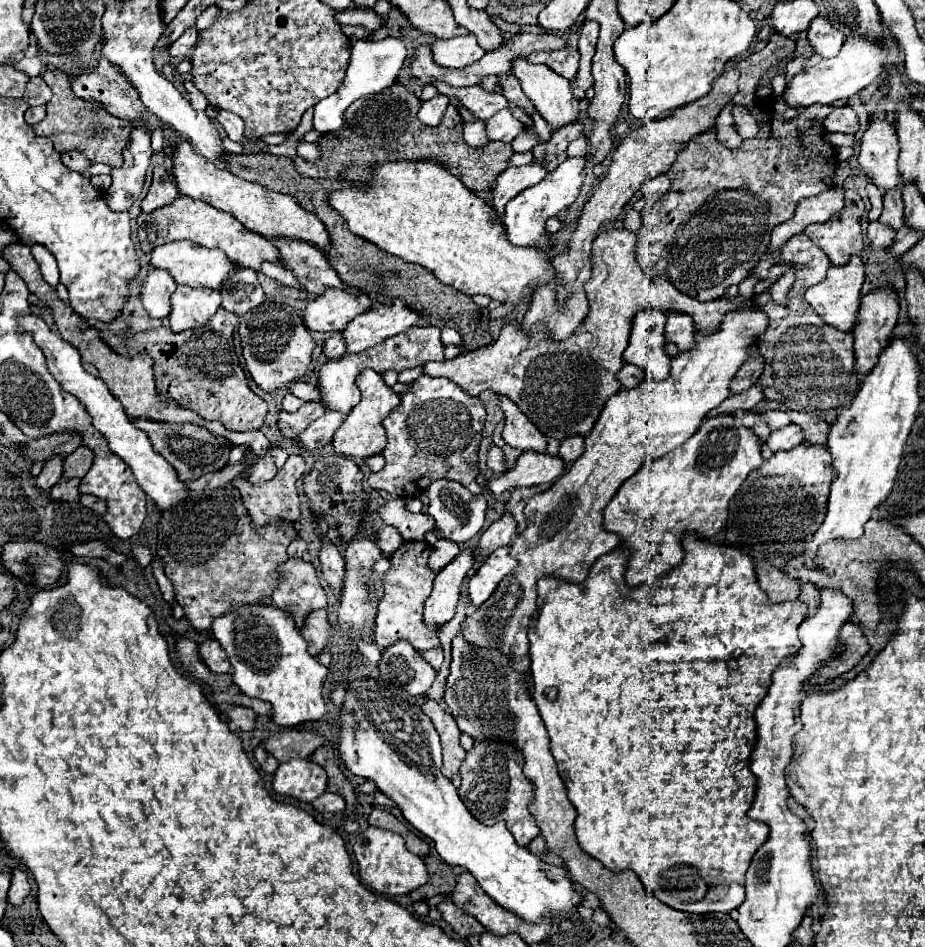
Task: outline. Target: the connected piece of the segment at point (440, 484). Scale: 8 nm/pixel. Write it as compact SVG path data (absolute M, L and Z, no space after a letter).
M447 478L435 480L433 484L429 484L429 488L425 488L423 496L429 498L427 512L435 518L437 530L439 530L441 538L449 538L449 540L453 540L457 544L465 544L465 542L469 542L481 530L483 520L485 520L487 502L485 502L483 496L471 494L461 482L447 480Z

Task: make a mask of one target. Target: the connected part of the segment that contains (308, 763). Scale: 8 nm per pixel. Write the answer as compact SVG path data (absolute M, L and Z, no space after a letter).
M293 758L283 762L275 772L273 790L303 802L313 802L327 790L325 768L311 758Z

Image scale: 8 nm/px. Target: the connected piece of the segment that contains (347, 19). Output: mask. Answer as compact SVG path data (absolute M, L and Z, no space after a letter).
M347 8L341 12L335 12L335 20L339 24L349 24L349 26L363 26L367 30L375 30L385 24L385 20L375 14L373 8Z

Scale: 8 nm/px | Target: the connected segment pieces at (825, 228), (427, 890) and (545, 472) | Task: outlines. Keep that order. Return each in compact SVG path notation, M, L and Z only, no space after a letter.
M855 190L845 192L845 206L823 224L811 224L805 234L829 256L835 266L847 264L851 256L863 252L861 216L865 204Z
M431 854L425 856L425 866L427 866L427 872L429 872L429 882L425 886L413 890L411 898L413 900L427 900L427 898L437 896L437 894L451 894L455 884L457 884L455 870L449 864L439 862Z
M529 450L517 458L517 464L513 470L505 472L499 478L493 478L489 482L489 488L493 494L503 494L505 490L511 490L517 486L545 484L561 476L563 470L565 470L565 462L561 456Z

